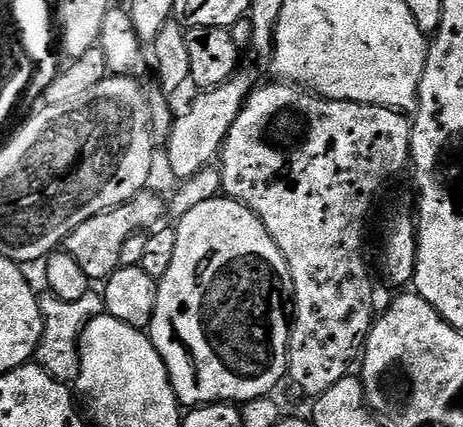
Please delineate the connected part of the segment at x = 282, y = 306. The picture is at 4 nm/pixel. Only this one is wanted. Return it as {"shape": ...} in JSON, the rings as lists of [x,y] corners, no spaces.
{"shape":[[[215,198],[208,202],[200,202],[200,206],[192,206],[184,218],[176,222],[176,251],[172,253],[172,262],[168,265],[168,274],[158,281],[158,297],[156,298],[156,310],[148,329],[150,340],[156,346],[160,358],[166,363],[166,369],[170,375],[170,384],[174,387],[174,393],[178,395],[179,405],[187,409],[199,407],[204,404],[220,404],[233,402],[239,406],[245,405],[247,400],[260,400],[271,395],[270,392],[281,380],[288,376],[290,363],[290,325],[291,317],[288,315],[288,305],[294,294],[292,286],[292,274],[288,270],[288,262],[284,254],[280,254],[280,246],[272,242],[272,234],[264,230],[264,222],[248,210],[240,202],[229,198]]]}

